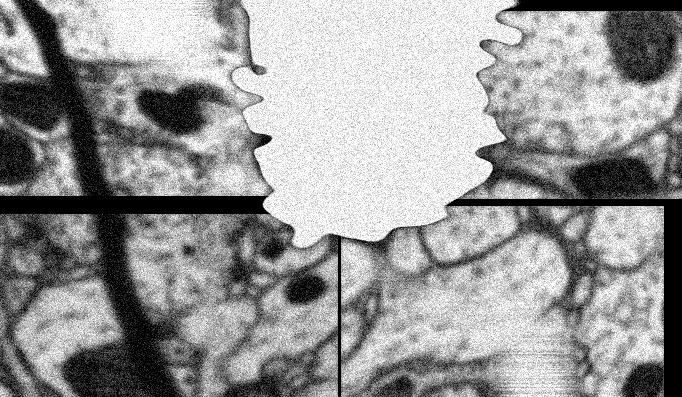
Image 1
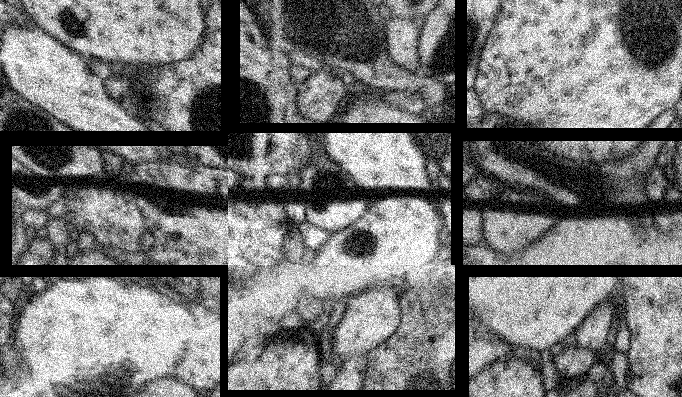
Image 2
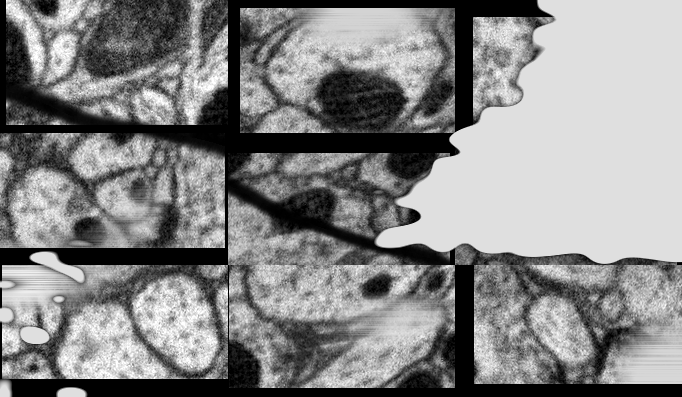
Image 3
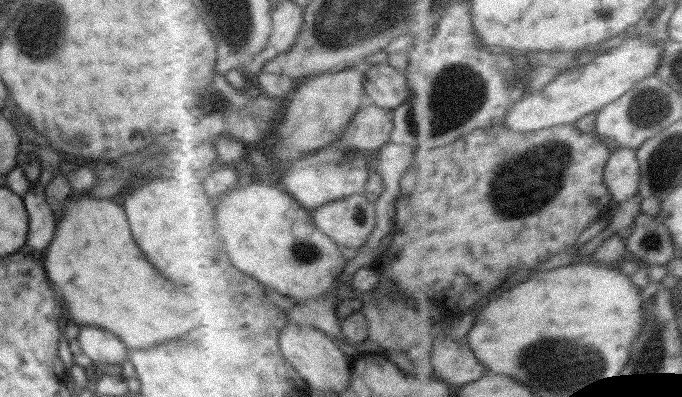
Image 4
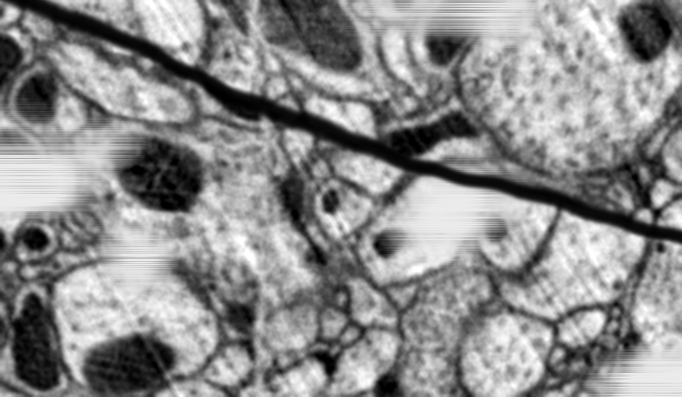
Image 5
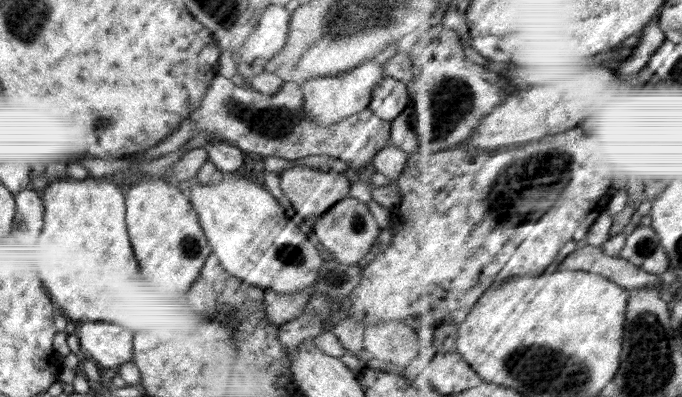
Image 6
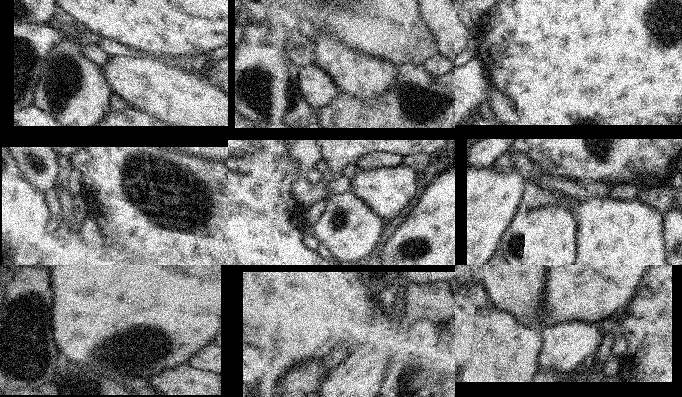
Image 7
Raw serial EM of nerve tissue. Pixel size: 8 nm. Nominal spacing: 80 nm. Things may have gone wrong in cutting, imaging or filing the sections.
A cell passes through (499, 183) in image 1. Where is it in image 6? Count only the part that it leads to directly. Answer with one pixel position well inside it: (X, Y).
(165, 232)

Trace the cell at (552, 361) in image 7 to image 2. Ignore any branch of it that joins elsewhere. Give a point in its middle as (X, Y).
(591, 334)

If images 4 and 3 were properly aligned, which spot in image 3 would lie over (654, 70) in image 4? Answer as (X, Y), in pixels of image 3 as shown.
(423, 351)

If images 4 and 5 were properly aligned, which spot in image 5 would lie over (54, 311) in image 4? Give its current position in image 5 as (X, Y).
(633, 289)

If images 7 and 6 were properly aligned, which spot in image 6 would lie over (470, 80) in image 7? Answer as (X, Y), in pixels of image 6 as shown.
(224, 98)

